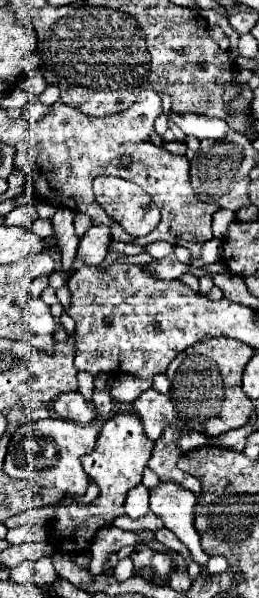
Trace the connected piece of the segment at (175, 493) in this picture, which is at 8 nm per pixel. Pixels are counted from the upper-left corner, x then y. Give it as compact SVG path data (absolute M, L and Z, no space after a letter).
M161 481L157 487L149 491L149 505L155 515L159 515L165 523L167 529L171 529L181 543L185 543L195 557L195 561L201 565L201 573L209 575L205 569L207 555L201 549L199 543L199 533L193 527L193 515L195 515L195 503L197 497L183 489L177 483L171 481Z

